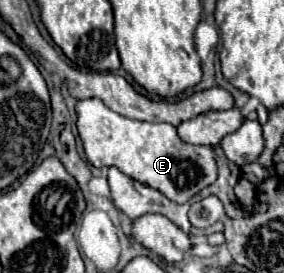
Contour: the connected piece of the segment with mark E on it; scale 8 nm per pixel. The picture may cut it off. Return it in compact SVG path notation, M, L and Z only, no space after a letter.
M90 98L80 100L78 112L78 134L84 144L86 158L96 168L116 166L120 172L132 180L146 184L176 204L188 202L192 196L200 194L206 186L214 184L218 178L218 166L214 160L214 150L210 146L188 146L178 136L172 124L156 124L130 120L112 112L102 100Z

